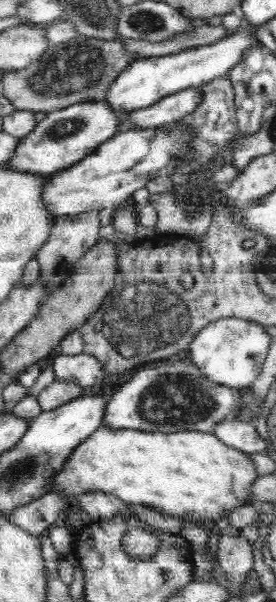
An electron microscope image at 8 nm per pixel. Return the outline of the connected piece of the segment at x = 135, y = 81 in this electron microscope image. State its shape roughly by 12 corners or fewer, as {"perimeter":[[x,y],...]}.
{"perimeter":[[239,27],[178,54],[138,58],[106,91],[116,112],[228,75],[259,42]]}

